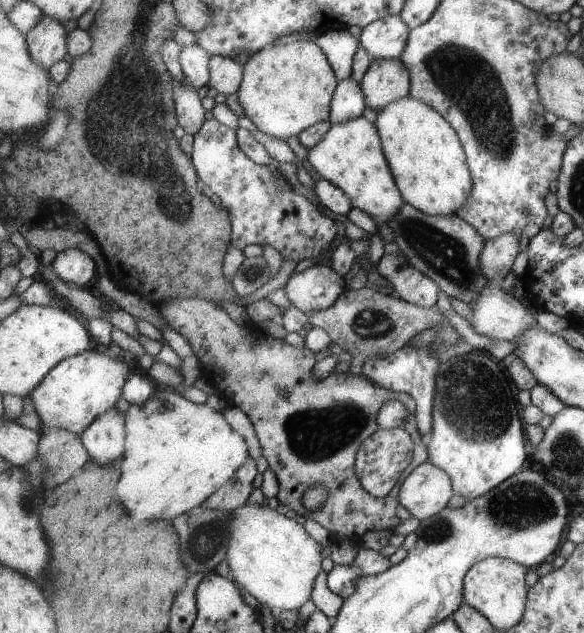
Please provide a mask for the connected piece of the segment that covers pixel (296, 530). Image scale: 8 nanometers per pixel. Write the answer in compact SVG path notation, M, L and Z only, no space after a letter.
M252 502L240 506L236 509L236 514L232 516L232 522L228 524L230 533L226 535L228 550L226 550L226 563L232 572L234 582L254 597L256 603L269 608L274 614L286 610L300 610L310 598L317 583L318 576L322 571L322 562L328 550L322 549L322 544L314 540L308 530L302 526L300 518L281 510L280 514L276 510L269 508L268 504L256 506Z

